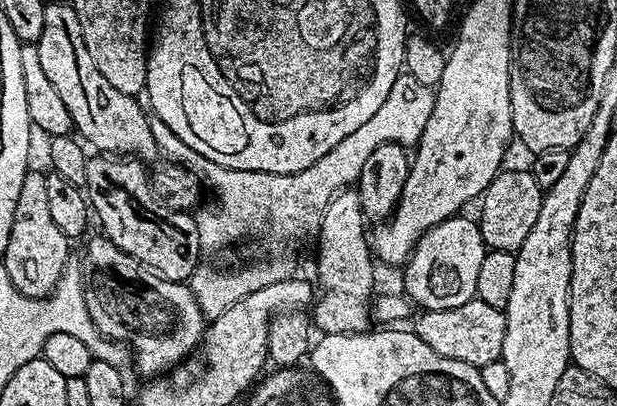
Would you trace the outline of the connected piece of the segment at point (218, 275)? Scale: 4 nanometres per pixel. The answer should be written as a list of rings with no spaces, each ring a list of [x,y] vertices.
[[[401,73],[391,84],[391,92],[387,92],[387,100],[383,100],[379,112],[361,125],[351,136],[343,136],[323,160],[311,164],[311,168],[303,168],[303,172],[276,174],[275,172],[259,172],[258,170],[236,170],[215,164],[199,152],[187,148],[163,120],[155,113],[149,114],[151,134],[162,155],[170,161],[180,162],[193,170],[213,190],[217,190],[217,206],[214,210],[205,210],[199,214],[202,223],[210,222],[215,236],[215,247],[223,248],[228,242],[241,242],[244,238],[261,238],[265,246],[273,246],[273,259],[261,258],[254,266],[243,266],[239,270],[204,270],[198,269],[191,279],[191,289],[199,304],[201,313],[212,320],[223,316],[231,304],[239,304],[243,296],[251,296],[251,292],[259,292],[259,288],[267,288],[267,284],[279,284],[283,280],[294,277],[293,253],[297,250],[297,242],[305,237],[316,235],[323,220],[323,212],[327,212],[327,204],[340,190],[352,187],[363,172],[363,163],[367,156],[379,148],[384,142],[394,142],[406,148],[416,147],[423,136],[423,128],[427,128],[427,120],[433,111],[435,97],[434,87],[419,84],[415,76]]]

